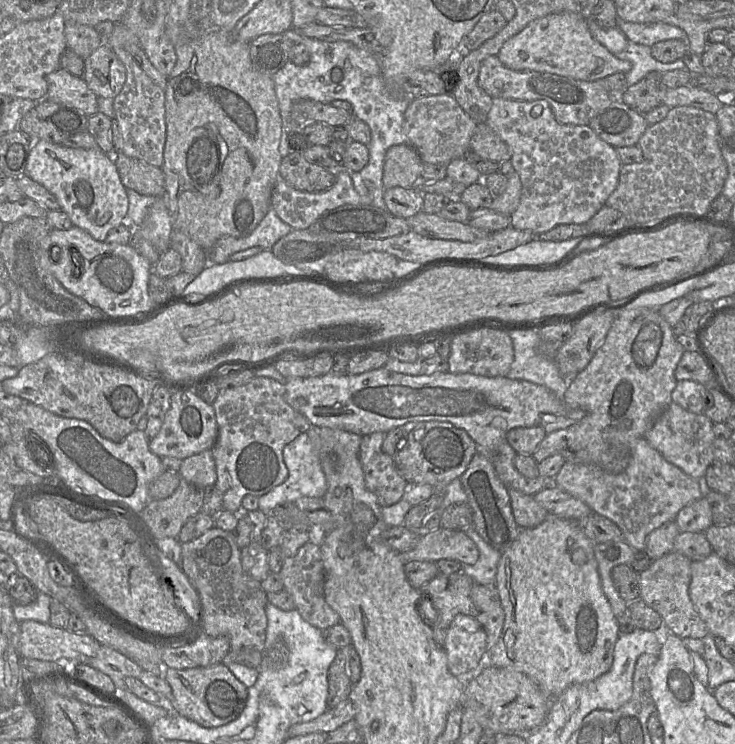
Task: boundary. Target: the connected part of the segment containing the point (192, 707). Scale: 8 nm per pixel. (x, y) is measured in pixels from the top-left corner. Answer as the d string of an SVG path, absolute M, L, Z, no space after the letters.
M224 663L183 670L164 667L164 679L172 691L171 701L164 703L172 712L206 728L220 727L232 722L246 706L248 687Z

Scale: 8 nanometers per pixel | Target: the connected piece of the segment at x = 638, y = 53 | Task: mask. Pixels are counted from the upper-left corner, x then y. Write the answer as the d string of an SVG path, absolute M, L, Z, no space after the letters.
M632 41L628 42L628 45L622 52L617 53L617 57L632 64L631 70L625 74L628 86L636 84L649 72L664 74L673 70L687 70L682 59L672 63L662 63L652 56L650 46L636 44Z

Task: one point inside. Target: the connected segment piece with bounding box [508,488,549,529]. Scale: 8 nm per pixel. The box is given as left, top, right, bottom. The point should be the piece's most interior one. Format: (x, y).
(527, 513)

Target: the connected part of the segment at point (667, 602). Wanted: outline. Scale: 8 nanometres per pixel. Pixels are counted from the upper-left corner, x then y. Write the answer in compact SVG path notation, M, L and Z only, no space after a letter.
M674 551L654 560L646 570L638 573L640 599L661 616L671 633L682 639L702 639L710 631L689 597L690 564L689 558Z

